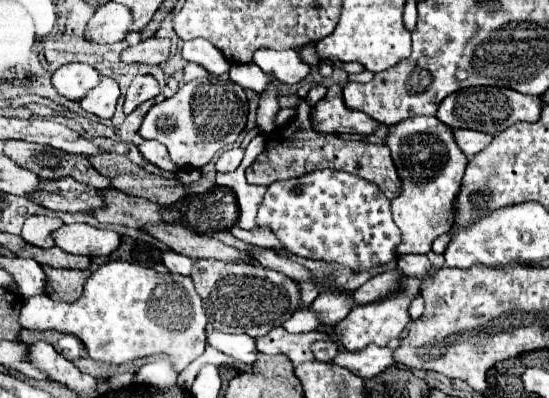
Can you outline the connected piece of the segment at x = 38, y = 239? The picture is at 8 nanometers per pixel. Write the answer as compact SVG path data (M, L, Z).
M28 216L22 228L22 238L32 244L32 246L40 246L40 248L52 248L54 240L50 236L50 232L54 232L56 228L60 228L64 222L60 218L48 218L48 216Z

